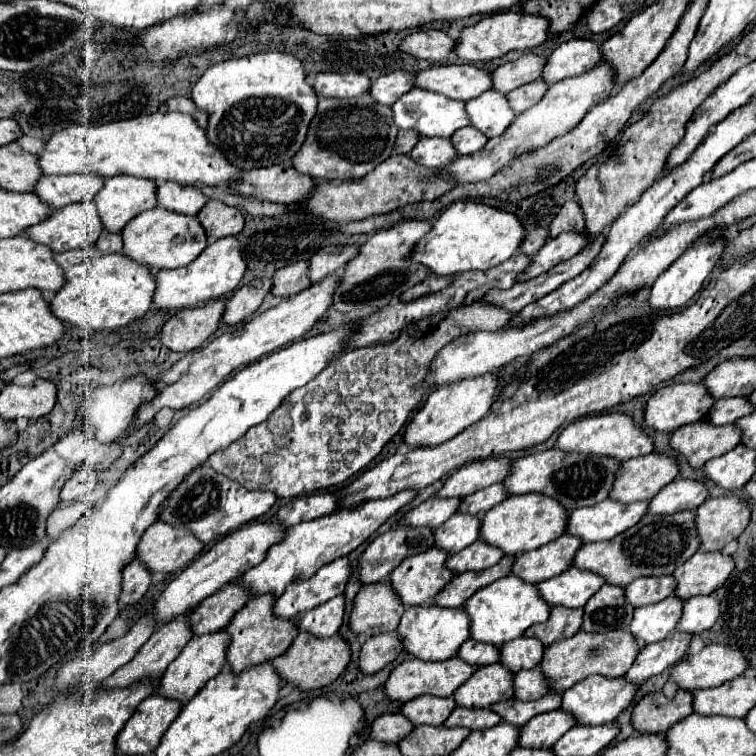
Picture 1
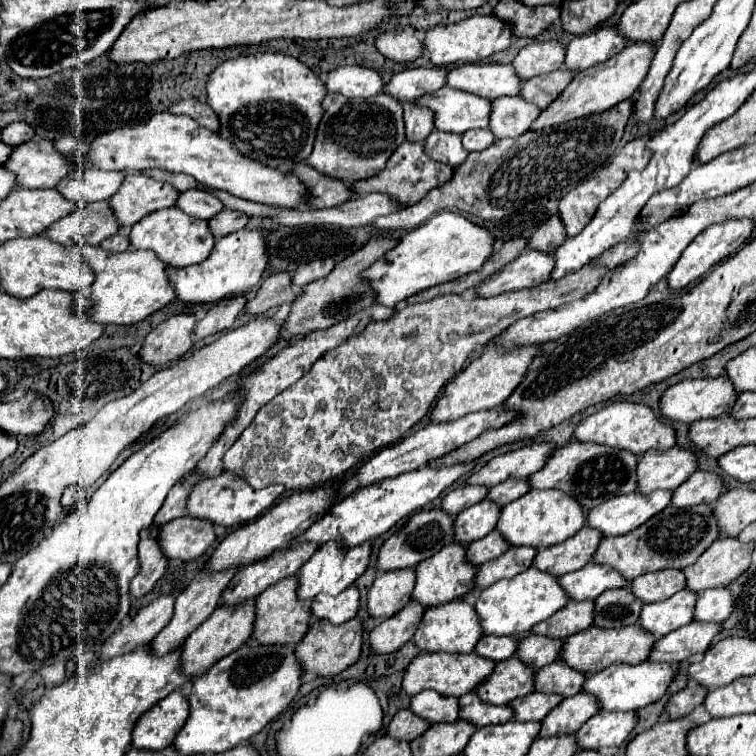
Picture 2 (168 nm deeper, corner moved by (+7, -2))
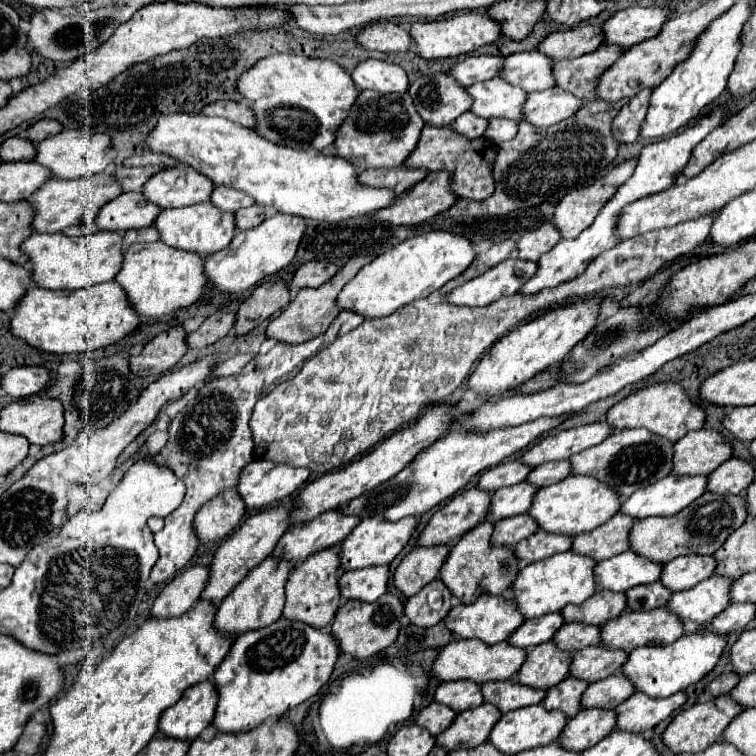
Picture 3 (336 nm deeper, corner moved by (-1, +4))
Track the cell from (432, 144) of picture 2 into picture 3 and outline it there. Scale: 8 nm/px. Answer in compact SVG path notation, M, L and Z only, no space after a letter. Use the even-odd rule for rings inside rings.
M461 114L453 124L453 132L459 132L463 138L467 140L475 140L475 138L481 138L483 132L485 132L485 126L487 126L487 120L485 118L477 118L475 114Z

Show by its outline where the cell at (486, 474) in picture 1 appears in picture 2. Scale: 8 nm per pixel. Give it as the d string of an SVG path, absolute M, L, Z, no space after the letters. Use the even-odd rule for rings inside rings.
M533 442L519 450L507 452L503 456L493 458L491 462L487 462L479 472L471 474L469 484L493 486L493 484L505 482L509 478L531 476L533 472L539 472L545 466L545 460L555 450L557 450L557 446L551 442Z

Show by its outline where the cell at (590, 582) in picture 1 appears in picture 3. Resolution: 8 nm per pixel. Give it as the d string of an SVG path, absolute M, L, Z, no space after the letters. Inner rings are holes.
M631 550L621 552L609 560L597 562L593 568L595 584L603 590L613 592L625 592L639 584L651 584L653 580L659 580L663 564L649 562Z

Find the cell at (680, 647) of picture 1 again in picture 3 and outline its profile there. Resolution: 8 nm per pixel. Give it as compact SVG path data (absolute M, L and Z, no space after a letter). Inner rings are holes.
M729 604L721 614L717 614L707 628L715 634L729 634L745 628L755 614L755 604Z

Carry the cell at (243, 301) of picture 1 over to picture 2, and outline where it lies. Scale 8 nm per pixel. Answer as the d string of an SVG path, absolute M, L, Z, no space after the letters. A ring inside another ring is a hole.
M231 296L231 298L225 298L223 302L215 304L201 322L197 322L195 326L195 338L197 340L203 340L207 336L213 336L213 334L221 334L225 330L229 330L235 322L235 318L239 316L239 312L243 310L245 306L245 298L243 296Z

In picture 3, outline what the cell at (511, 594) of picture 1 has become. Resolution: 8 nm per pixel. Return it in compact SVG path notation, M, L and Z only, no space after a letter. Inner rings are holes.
M571 552L555 554L553 558L533 562L521 568L517 578L513 580L511 602L517 606L517 610L523 614L525 620L539 618L549 612L559 612L567 604L581 604L597 590L593 580L593 566L595 566L595 560L577 556Z

